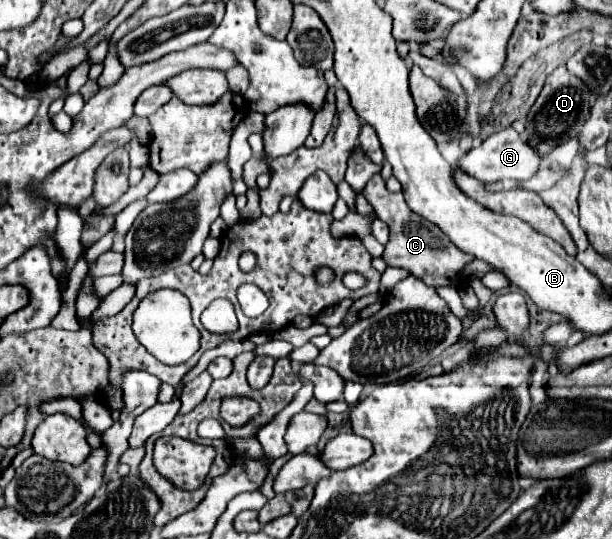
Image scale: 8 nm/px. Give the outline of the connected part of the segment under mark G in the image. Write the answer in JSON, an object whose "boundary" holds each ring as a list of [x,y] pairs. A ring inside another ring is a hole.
{"boundary":[[[513,127],[493,133],[479,147],[471,149],[469,153],[465,153],[459,159],[459,169],[463,169],[465,173],[473,175],[475,179],[479,179],[483,183],[495,183],[495,181],[505,181],[505,179],[525,181],[537,173],[539,165],[541,165],[539,153],[533,147],[529,147],[529,141],[525,139],[525,135],[517,133]]]}

